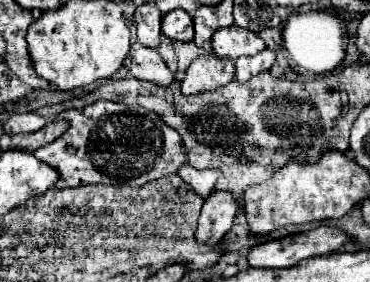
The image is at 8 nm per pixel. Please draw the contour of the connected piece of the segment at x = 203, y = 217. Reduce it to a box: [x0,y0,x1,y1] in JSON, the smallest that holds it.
[195,191,239,245]

